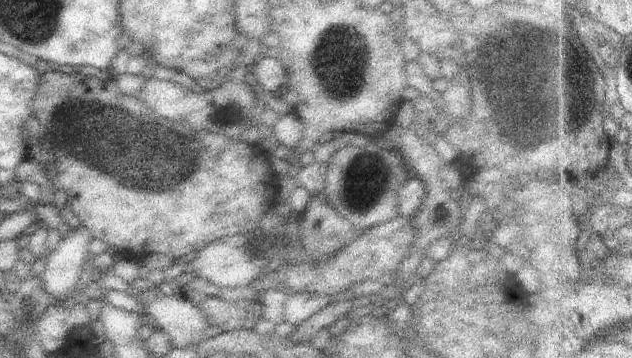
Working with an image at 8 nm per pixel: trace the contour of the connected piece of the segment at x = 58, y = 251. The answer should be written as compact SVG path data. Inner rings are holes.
M77 227L63 237L57 247L49 250L42 278L45 290L56 303L61 303L75 293L75 284L83 270L82 265L90 259L88 250L93 237L85 227Z

